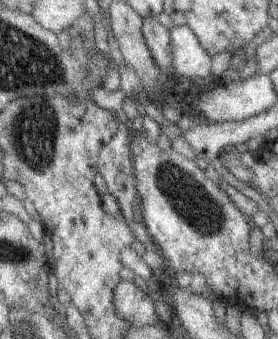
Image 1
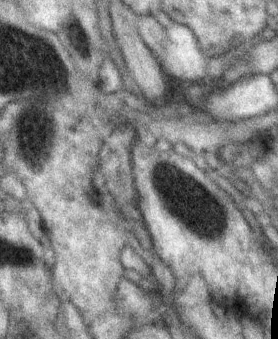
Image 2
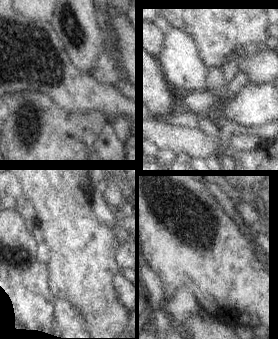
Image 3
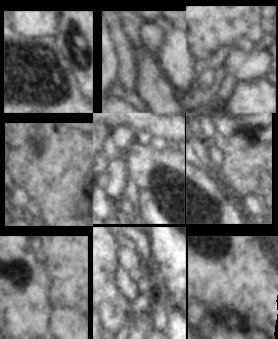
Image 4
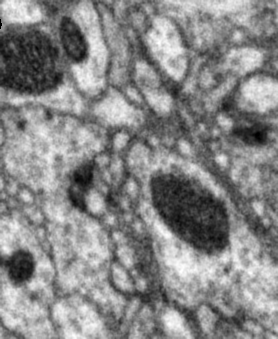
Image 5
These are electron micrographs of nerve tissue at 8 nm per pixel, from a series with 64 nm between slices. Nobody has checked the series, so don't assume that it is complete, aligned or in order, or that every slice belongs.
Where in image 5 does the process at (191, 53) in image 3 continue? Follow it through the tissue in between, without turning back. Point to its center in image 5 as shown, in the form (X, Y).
(162, 44)

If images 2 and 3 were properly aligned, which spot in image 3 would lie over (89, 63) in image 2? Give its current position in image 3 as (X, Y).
(84, 53)

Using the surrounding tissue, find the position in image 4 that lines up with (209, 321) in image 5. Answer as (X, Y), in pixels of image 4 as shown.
(212, 330)

